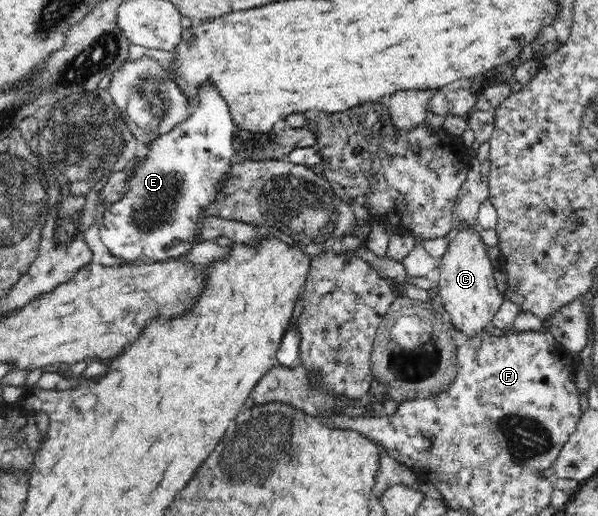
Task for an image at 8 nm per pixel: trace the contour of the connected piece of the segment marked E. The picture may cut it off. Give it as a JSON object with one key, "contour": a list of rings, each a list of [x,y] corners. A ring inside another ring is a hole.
{"contour":[[[203,80],[202,83],[199,83],[194,97],[196,97],[197,105],[191,108],[189,117],[184,122],[181,122],[180,125],[177,125],[173,131],[169,131],[169,133],[157,138],[149,147],[147,147],[147,149],[149,149],[147,155],[136,161],[136,168],[128,179],[127,191],[119,201],[112,203],[108,209],[104,211],[103,217],[101,217],[99,223],[97,223],[98,237],[101,238],[101,242],[103,242],[105,247],[109,249],[111,255],[123,259],[127,264],[152,264],[155,262],[162,262],[163,260],[173,258],[174,256],[191,253],[191,249],[193,249],[194,245],[199,242],[195,237],[201,233],[201,217],[208,216],[205,214],[205,210],[203,210],[202,207],[206,206],[214,199],[218,184],[225,179],[225,175],[229,173],[229,169],[231,169],[231,165],[235,160],[233,155],[235,155],[235,141],[238,135],[237,127],[235,126],[231,112],[229,112],[227,103],[221,99],[221,95],[219,95],[219,91],[217,91],[212,80]]]}

